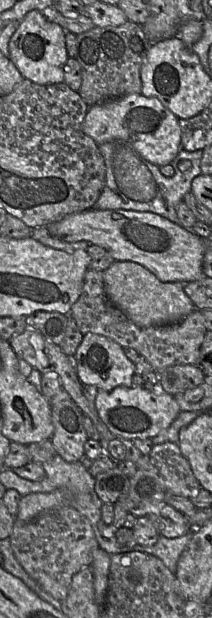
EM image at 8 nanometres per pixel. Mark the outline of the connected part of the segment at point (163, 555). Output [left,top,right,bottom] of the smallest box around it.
[133,530,193,574]

